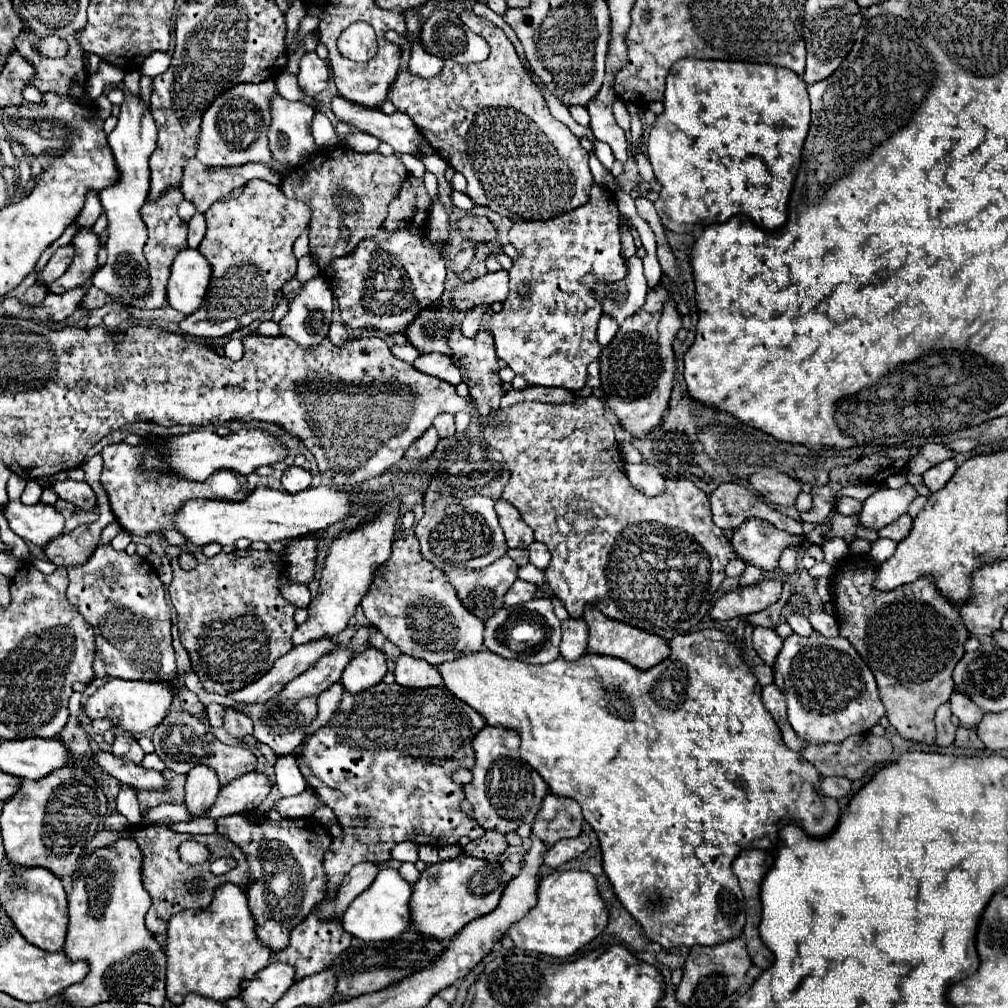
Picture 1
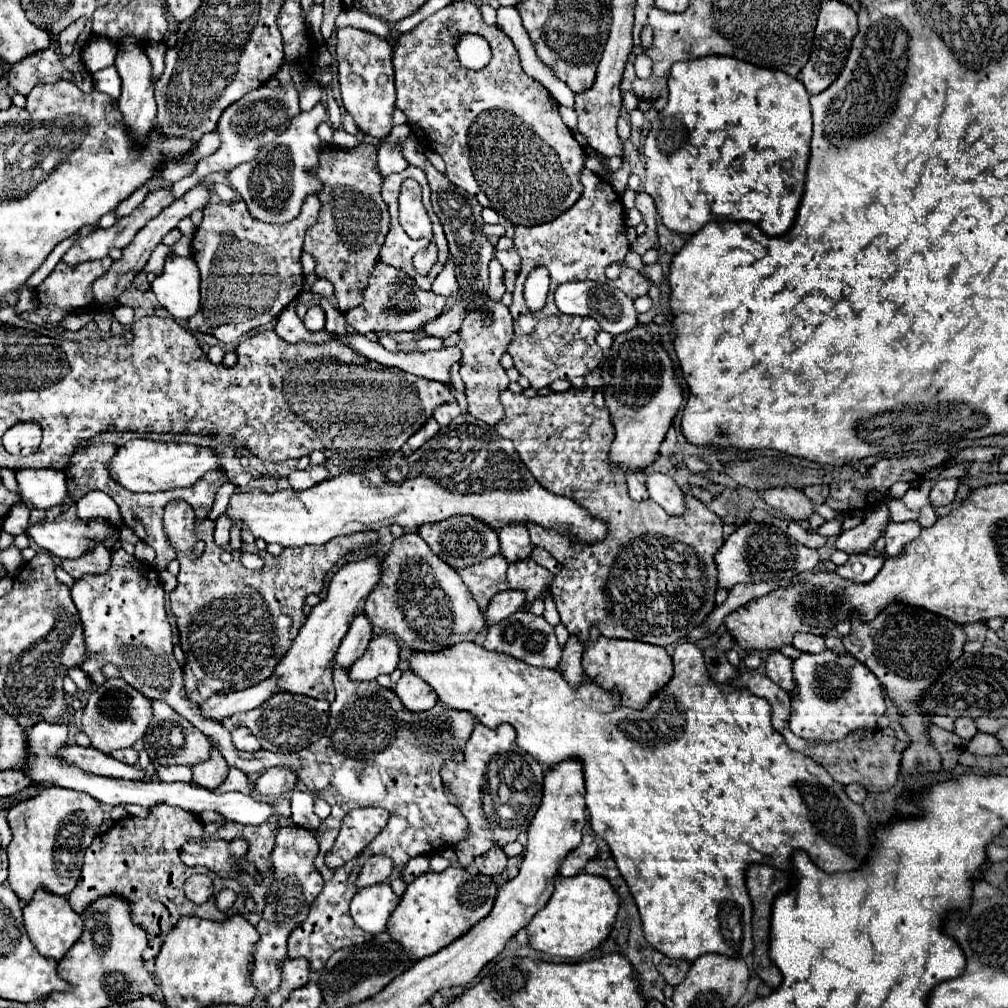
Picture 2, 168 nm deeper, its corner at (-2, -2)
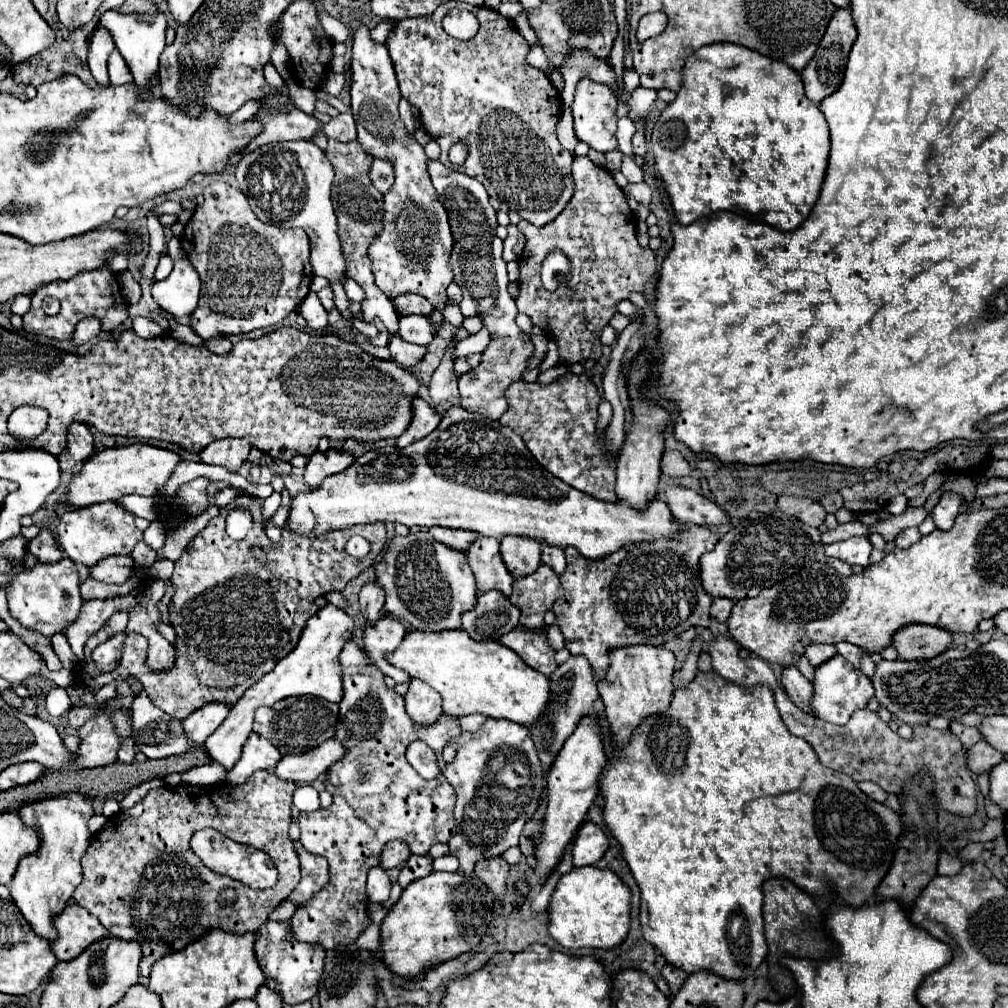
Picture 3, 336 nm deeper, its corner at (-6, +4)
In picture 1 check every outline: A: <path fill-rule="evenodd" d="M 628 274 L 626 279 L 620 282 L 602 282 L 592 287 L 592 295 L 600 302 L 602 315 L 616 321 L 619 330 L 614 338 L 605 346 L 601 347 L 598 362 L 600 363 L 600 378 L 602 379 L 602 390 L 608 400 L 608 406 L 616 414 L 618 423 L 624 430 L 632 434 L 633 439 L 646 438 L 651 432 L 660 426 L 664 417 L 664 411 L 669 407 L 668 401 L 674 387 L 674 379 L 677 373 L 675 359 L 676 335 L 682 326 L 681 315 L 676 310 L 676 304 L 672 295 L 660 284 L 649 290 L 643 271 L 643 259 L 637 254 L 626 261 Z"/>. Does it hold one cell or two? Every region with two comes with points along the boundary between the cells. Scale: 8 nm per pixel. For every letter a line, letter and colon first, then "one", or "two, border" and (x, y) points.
A: two, border (649, 290), (642, 305), (619, 325)

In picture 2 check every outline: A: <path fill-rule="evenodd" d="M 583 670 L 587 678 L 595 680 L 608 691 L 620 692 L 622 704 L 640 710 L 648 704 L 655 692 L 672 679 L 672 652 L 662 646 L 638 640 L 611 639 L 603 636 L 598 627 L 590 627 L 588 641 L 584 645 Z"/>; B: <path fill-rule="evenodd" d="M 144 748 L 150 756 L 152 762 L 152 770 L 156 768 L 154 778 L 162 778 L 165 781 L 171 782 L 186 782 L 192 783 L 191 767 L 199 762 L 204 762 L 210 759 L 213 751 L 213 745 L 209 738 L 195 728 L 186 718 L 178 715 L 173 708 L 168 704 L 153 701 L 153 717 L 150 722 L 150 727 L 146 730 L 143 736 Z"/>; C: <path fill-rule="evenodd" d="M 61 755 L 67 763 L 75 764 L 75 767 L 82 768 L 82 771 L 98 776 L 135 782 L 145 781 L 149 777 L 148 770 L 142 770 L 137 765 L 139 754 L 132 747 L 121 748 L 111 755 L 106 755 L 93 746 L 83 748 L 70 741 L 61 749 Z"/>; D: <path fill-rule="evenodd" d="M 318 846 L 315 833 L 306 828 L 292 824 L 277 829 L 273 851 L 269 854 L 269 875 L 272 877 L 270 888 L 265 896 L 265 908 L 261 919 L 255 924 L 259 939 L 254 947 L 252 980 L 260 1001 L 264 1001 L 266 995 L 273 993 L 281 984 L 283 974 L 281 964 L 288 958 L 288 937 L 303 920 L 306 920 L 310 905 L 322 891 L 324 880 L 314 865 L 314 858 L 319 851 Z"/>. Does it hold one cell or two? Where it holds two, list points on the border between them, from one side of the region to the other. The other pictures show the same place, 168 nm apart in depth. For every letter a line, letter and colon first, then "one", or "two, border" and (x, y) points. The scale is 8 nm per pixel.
A: one
B: two, border (152, 764), (159, 762), (191, 766)
C: two, border (111, 754), (116, 759), (136, 765)
D: one

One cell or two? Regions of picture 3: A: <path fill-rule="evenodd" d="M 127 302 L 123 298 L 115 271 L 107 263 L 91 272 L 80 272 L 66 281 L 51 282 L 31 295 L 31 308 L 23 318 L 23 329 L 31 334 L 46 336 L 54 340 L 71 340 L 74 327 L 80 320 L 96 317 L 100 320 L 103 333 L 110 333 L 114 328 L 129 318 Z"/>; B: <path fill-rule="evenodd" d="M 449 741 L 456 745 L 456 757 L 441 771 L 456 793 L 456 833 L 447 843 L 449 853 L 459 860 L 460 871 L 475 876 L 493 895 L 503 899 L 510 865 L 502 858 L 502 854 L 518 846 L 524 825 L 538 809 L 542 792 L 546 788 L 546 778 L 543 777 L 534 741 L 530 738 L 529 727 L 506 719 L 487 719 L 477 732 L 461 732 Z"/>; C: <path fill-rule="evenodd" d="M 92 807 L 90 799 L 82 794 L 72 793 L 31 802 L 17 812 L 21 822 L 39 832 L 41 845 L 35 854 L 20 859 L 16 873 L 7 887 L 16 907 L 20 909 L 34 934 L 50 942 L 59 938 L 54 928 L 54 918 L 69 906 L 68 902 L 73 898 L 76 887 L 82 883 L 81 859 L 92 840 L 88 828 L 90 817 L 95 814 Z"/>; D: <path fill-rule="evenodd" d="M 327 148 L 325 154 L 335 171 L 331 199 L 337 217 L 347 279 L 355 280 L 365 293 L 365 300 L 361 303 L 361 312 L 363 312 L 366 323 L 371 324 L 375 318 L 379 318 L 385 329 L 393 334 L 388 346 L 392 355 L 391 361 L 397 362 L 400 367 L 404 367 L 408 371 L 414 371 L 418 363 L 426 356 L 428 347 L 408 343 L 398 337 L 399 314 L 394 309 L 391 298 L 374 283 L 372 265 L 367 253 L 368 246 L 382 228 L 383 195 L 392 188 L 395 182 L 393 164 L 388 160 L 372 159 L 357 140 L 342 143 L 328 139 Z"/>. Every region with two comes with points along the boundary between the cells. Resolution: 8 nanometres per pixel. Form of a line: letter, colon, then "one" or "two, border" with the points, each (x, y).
A: one
B: two, border (501, 856), (497, 855), (479, 860), (474, 865), (473, 875)
C: one
D: two, border (373, 159), (369, 167), (368, 177), (371, 183), (383, 194)

